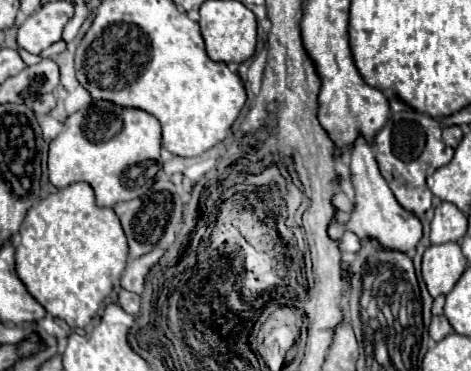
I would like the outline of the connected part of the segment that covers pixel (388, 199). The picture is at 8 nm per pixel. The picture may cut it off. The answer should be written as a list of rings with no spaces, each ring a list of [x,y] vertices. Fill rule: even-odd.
[[[362,135],[356,137],[352,151],[350,151],[350,175],[352,175],[352,185],[356,189],[350,229],[360,239],[378,241],[380,249],[394,249],[400,253],[410,253],[412,249],[416,249],[418,241],[422,239],[422,223],[416,215],[412,215],[400,207],[400,203],[396,201],[394,193],[390,191],[388,183],[384,181],[384,177],[378,169],[378,161],[374,157],[372,143],[368,143]]]

